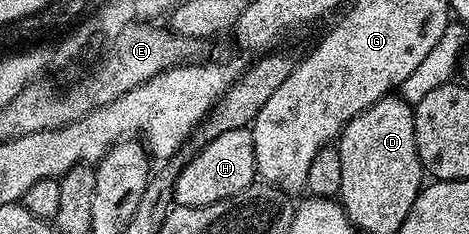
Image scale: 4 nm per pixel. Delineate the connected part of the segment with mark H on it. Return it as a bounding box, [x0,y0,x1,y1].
[173,128,257,208]

